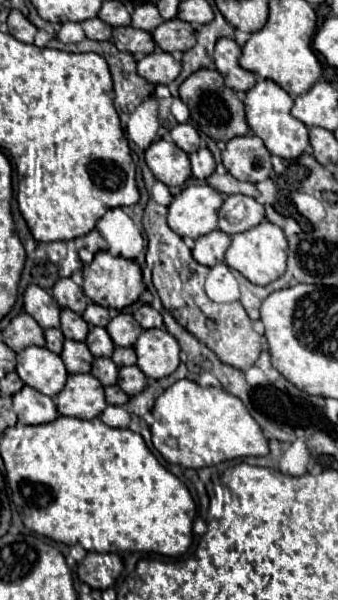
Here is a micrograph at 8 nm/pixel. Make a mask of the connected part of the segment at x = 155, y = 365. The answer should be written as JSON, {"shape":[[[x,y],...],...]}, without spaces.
{"shape":[[[147,329],[135,343],[137,367],[149,379],[171,375],[179,365],[179,343],[163,329]]]}

